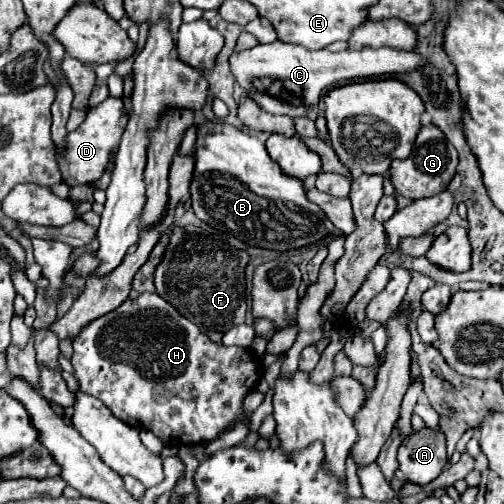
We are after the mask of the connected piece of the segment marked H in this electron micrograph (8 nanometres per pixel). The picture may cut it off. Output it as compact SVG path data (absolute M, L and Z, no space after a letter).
M143 292L139 294L137 298L129 298L125 300L125 304L121 304L119 308L115 308L113 312L93 320L89 324L89 328L83 328L81 336L77 340L73 340L73 358L71 358L71 364L73 364L73 370L75 370L75 378L79 380L79 386L83 392L99 398L119 420L123 420L125 424L129 426L135 426L139 430L149 430L153 432L165 446L193 446L193 444L205 444L205 442L211 442L211 440L217 440L221 436L221 432L229 430L231 426L235 426L235 422L239 420L249 420L249 416L245 414L245 408L243 408L243 400L245 396L257 388L259 380L263 378L263 362L259 356L253 354L253 350L249 348L239 348L239 346L223 346L223 344L215 344L207 334L203 334L193 322L189 322L185 316L181 316L169 302L165 302L159 294L155 292Z

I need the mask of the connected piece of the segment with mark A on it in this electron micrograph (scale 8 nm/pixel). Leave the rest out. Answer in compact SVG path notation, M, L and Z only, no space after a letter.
M431 428L413 432L401 442L397 460L407 482L427 486L443 472L447 464L443 432Z

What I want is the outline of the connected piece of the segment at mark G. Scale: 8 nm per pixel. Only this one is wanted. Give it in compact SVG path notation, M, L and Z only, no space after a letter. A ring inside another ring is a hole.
M423 126L415 146L405 160L393 160L391 164L391 180L395 186L395 192L401 196L407 196L411 200L427 198L437 192L443 192L447 184L451 182L457 166L457 150L445 140L445 136L435 126Z

